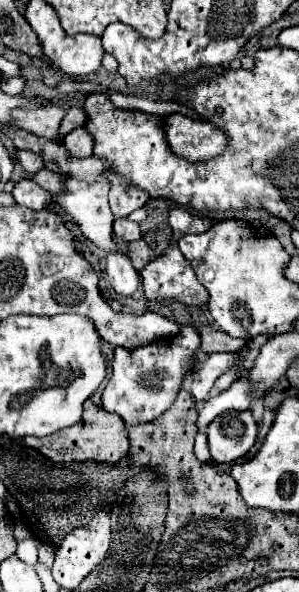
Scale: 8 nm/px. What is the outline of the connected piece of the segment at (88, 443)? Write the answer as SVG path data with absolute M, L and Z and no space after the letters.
M87 400L83 404L83 413L81 422L77 422L77 426L71 426L67 430L43 436L43 438L35 438L35 436L27 436L25 444L39 450L41 454L45 454L47 458L51 458L53 462L79 462L97 461L103 463L117 463L127 456L129 452L129 440L127 440L127 427L125 422L111 412L105 412L103 408L95 406L91 400Z

